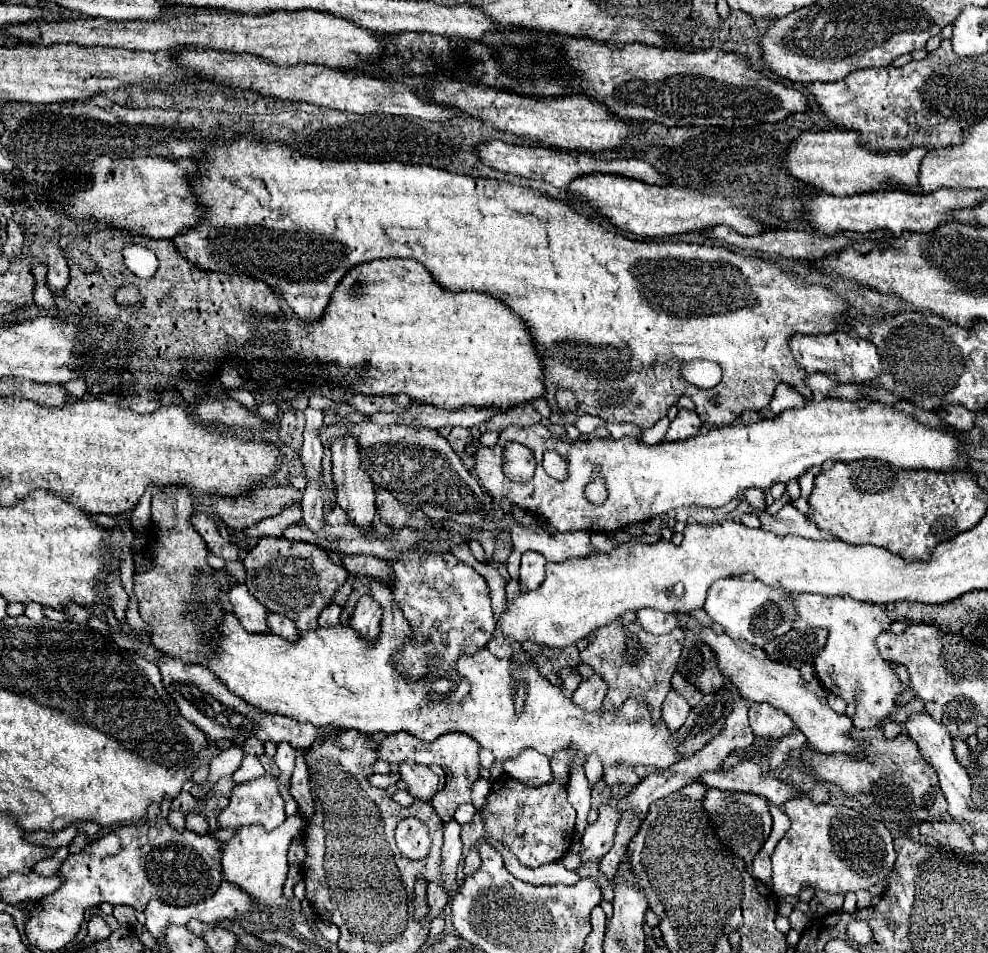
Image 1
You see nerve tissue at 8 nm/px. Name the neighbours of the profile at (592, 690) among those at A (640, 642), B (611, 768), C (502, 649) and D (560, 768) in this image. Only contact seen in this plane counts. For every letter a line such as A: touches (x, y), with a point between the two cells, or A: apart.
A: touches (606, 688)
B: touches (584, 710)
C: apart
D: apart

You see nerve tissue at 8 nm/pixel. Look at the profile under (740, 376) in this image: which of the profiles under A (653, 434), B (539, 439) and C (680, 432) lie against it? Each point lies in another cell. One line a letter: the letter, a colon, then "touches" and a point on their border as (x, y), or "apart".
A: touches (655, 422)
B: touches (721, 426)
C: touches (698, 416)

